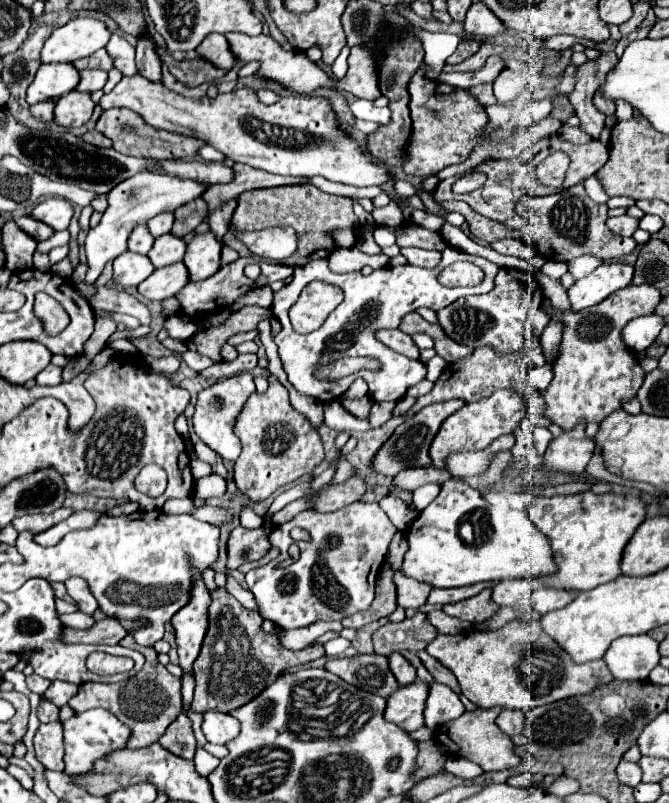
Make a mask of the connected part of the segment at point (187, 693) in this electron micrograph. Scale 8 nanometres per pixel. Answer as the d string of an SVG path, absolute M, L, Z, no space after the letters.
M182 675L182 697L184 697L184 711L186 711L186 709L190 709L192 691L194 691L194 679L192 679L190 675Z

